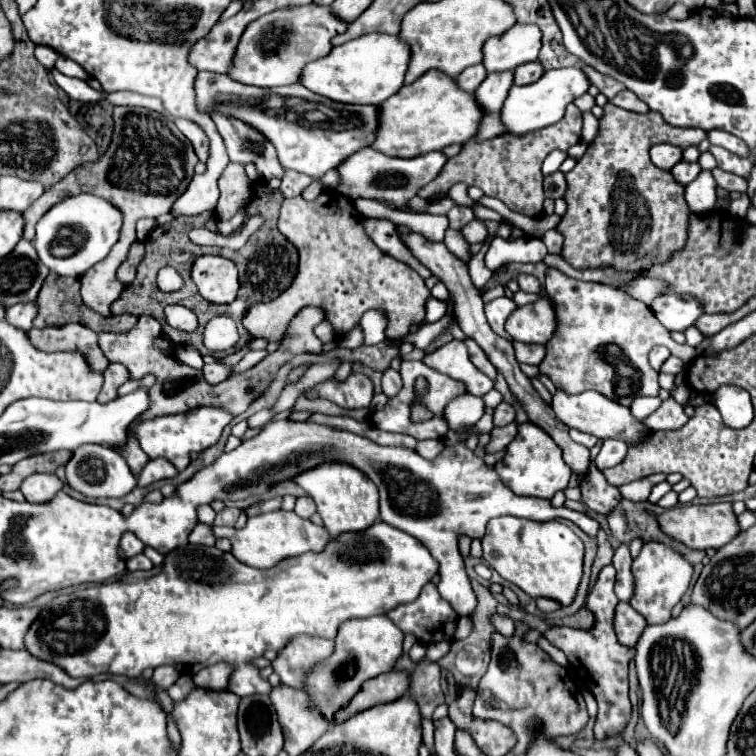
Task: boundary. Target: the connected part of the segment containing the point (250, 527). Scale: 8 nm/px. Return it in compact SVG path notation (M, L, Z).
M273 511L273 513L261 513L247 519L247 525L243 529L227 527L223 529L231 543L235 543L235 557L243 563L249 563L251 567L263 567L269 569L281 559L301 555L305 551L321 551L325 543L329 541L329 533L325 527L319 527L311 523L309 519L301 519L295 511Z

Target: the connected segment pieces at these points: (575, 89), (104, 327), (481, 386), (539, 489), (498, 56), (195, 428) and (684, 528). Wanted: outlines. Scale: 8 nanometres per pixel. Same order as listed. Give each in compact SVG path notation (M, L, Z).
M575 67L547 71L547 73L543 73L543 77L539 81L535 81L531 85L523 85L523 87L513 85L509 89L505 105L501 109L501 123L503 123L503 127L507 127L507 131L511 135L525 135L525 133L549 127L563 117L565 107L575 97L583 95L587 91L587 87L589 87L589 81L587 81L585 73Z
M49 273L49 277L45 279L45 283L43 283L43 287L35 299L35 305L37 305L39 313L33 319L33 327L63 327L63 325L71 323L73 319L77 319L77 323L89 327L95 333L127 333L137 325L135 315L113 315L109 319L97 315L93 309L83 305L77 279L65 279L65 277L53 275L53 273Z
M449 341L447 345L439 347L436 353L425 355L422 361L457 381L463 381L471 395L481 397L493 389L493 381L485 373L481 373L475 365L471 365L463 341Z
M529 421L519 425L517 437L505 449L503 459L495 463L495 471L515 495L533 495L543 499L551 499L559 489L565 489L571 477L571 469L563 461L561 447L551 439L551 435Z
M513 25L499 37L483 45L483 65L487 73L513 71L523 63L537 61L541 49L541 31L535 25Z
M199 407L193 409L191 413L183 415L169 415L169 417L157 417L153 421L143 421L137 425L135 435L139 439L139 445L145 449L145 453L155 459L155 457L165 457L169 459L179 471L183 471L191 463L191 453L199 453L213 443L217 443L223 427L233 419L223 409L217 407Z
M713 503L713 505L685 505L673 507L659 515L659 523L667 535L683 541L693 549L719 549L729 543L739 533L739 521L731 503Z

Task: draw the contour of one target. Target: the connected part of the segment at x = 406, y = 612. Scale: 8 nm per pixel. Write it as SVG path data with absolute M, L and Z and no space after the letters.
M427 583L417 601L391 609L387 617L403 633L415 635L417 641L423 645L455 641L459 615L445 599L441 599L435 583Z

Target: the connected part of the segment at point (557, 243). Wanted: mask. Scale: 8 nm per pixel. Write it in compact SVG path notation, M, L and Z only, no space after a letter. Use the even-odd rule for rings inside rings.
M549 229L543 235L543 243L547 245L549 253L561 253L561 249L563 249L563 235L557 229Z

